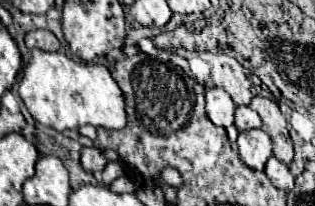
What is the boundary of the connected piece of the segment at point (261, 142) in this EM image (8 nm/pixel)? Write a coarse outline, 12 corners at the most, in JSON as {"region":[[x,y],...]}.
{"region":[[263,129],[239,133],[241,161],[261,171],[271,153]]}

